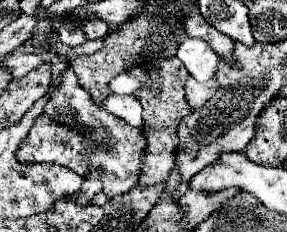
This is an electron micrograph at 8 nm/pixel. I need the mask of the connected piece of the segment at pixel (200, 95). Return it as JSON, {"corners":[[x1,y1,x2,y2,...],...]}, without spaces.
{"corners":[[190,77,184,85,184,91,186,91,186,101,192,107,192,111,200,109,216,93,216,89,218,89,218,85,214,79,208,81,208,85,200,85,200,83,192,81,192,77]]}

